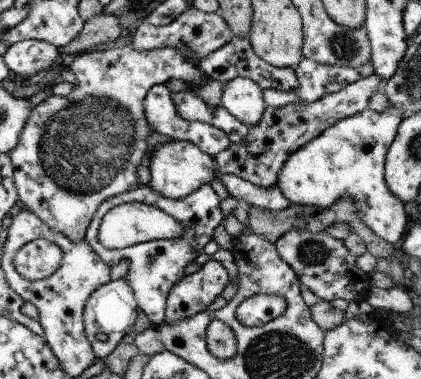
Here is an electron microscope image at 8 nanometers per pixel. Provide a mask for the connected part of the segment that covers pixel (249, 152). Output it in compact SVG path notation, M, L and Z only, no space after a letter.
M373 74L343 87L339 92L329 93L324 99L318 101L304 103L292 100L285 107L268 106L260 122L249 128L248 136L244 141L231 143L229 148L214 156L216 169L223 174L235 175L262 187L275 185L282 164L290 154L321 134L335 121L353 116L368 108L369 98L376 92L383 91L381 82Z

